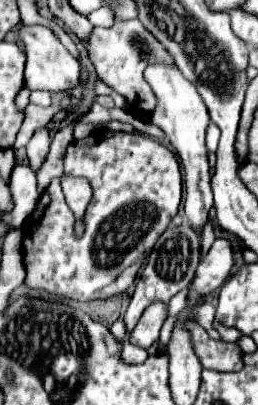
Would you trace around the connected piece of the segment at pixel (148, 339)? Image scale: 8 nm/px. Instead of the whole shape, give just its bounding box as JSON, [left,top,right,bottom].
[130,304,168,348]

